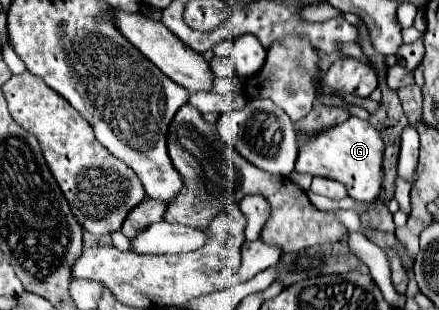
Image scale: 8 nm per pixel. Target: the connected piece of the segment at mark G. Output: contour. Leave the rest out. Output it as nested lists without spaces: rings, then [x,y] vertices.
[[[351,117],[307,139],[301,139],[295,169],[299,173],[341,181],[347,187],[349,197],[353,197],[355,201],[373,201],[379,195],[381,187],[381,157],[383,157],[383,141],[375,131],[375,127],[369,121]]]

